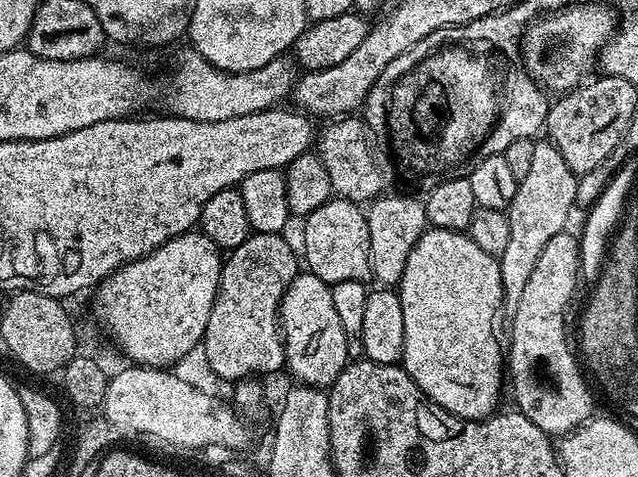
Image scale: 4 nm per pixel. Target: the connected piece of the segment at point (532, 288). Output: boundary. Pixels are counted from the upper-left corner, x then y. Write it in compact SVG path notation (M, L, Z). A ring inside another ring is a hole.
M565 231L554 235L550 243L538 255L538 264L535 265L530 280L526 282L526 288L522 290L522 300L518 303L515 313L511 314L512 321L512 347L507 348L506 367L510 372L510 385L512 381L512 393L516 396L515 408L534 427L548 434L553 439L563 439L570 433L576 432L585 421L593 416L592 393L584 382L585 374L582 372L581 362L577 354L566 345L566 327L563 325L563 312L570 295L578 286L580 277L580 238L574 232Z

